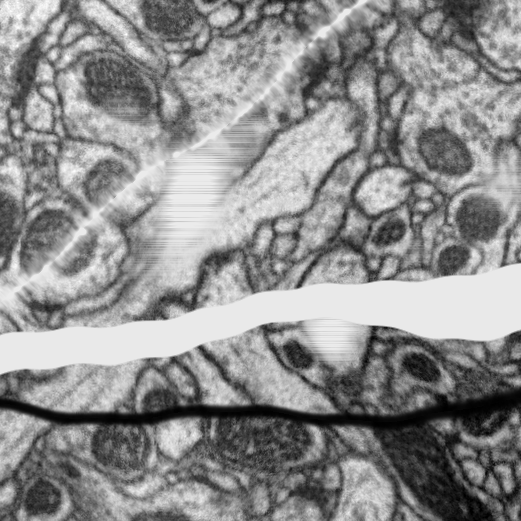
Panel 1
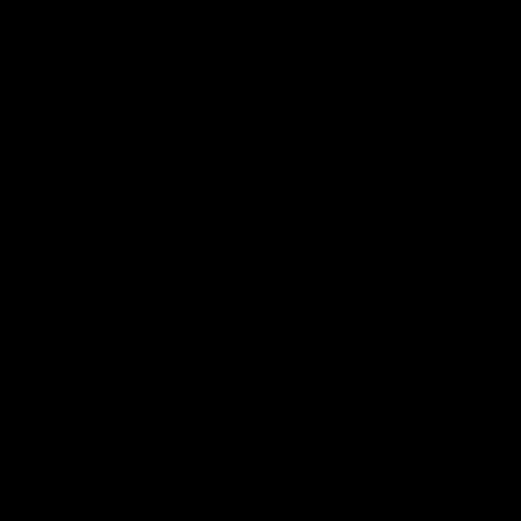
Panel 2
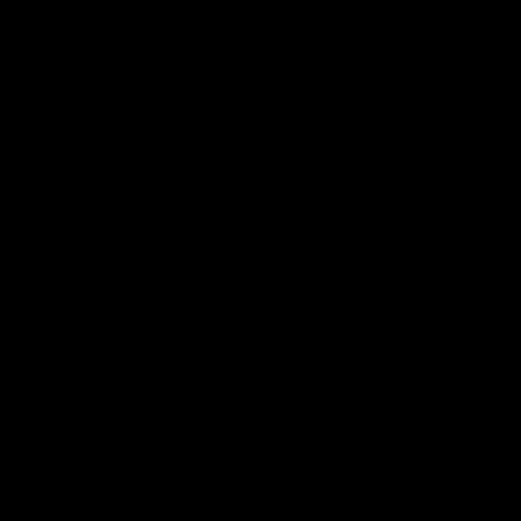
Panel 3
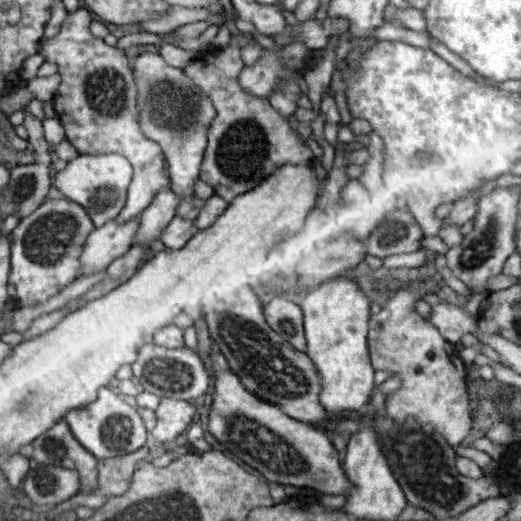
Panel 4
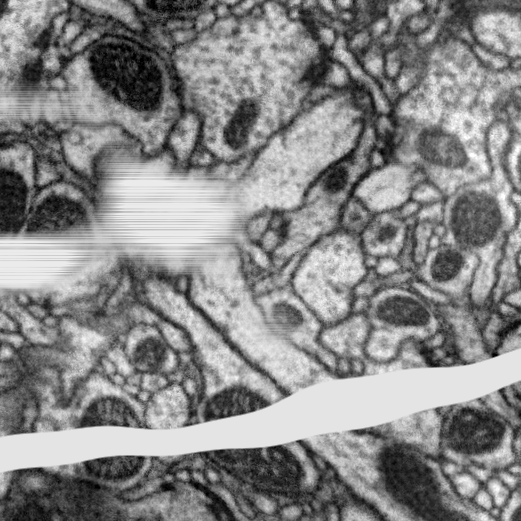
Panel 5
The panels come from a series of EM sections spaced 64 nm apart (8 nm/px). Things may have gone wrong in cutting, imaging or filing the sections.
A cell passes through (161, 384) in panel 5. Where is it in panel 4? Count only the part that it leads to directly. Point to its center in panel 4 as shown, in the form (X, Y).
(146, 401)

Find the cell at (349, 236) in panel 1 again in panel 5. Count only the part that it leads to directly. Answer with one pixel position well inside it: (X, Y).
(355, 219)

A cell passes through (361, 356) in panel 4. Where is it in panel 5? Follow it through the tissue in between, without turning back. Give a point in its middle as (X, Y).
(335, 264)

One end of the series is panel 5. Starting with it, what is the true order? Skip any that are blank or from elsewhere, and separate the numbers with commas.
5, 1, 4

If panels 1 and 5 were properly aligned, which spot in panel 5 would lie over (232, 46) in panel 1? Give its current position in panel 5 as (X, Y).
(237, 25)

